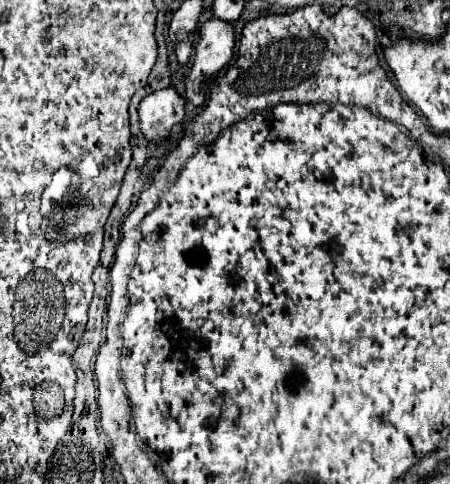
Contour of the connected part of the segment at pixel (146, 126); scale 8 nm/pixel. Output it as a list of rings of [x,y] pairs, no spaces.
[[[173,87],[147,95],[139,107],[139,129],[147,141],[163,141],[185,117],[185,99]]]

